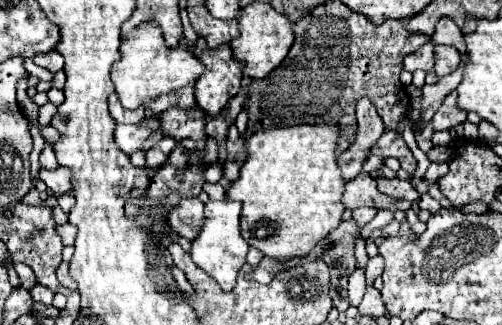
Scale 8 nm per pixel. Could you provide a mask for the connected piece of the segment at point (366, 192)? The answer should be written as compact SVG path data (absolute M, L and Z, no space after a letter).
M359 174L355 180L349 180L345 184L343 204L349 210L355 210L359 206L373 206L379 210L391 210L393 202L395 202L393 198L389 198L377 190L377 182L369 174Z

